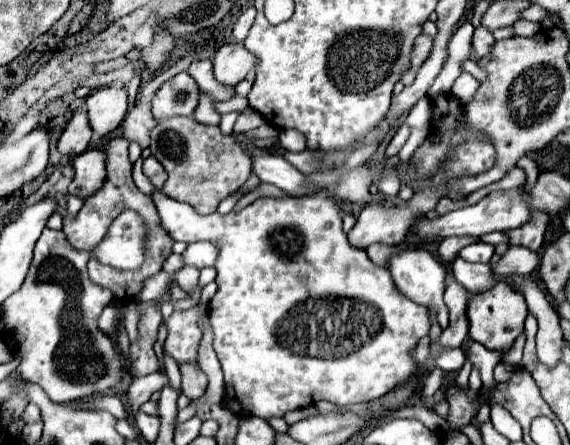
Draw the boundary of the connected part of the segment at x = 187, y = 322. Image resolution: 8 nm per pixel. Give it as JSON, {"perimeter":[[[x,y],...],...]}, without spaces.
{"perimeter":[[[195,305],[187,311],[173,311],[171,317],[163,319],[163,325],[167,327],[167,339],[163,345],[165,355],[173,357],[177,365],[193,363],[197,365],[197,349],[201,343],[201,329],[199,319],[207,315],[203,305]]]}

